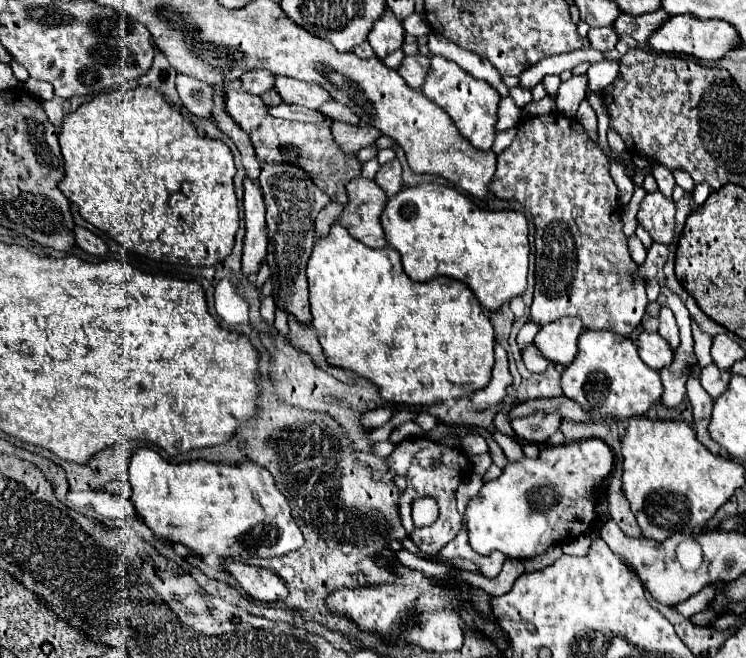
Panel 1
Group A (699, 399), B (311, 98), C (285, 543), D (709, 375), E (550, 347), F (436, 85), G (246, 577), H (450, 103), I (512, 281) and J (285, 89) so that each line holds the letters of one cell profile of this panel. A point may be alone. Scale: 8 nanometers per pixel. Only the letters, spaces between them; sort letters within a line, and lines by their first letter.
A
B J
C
D
E
F H
G
I

